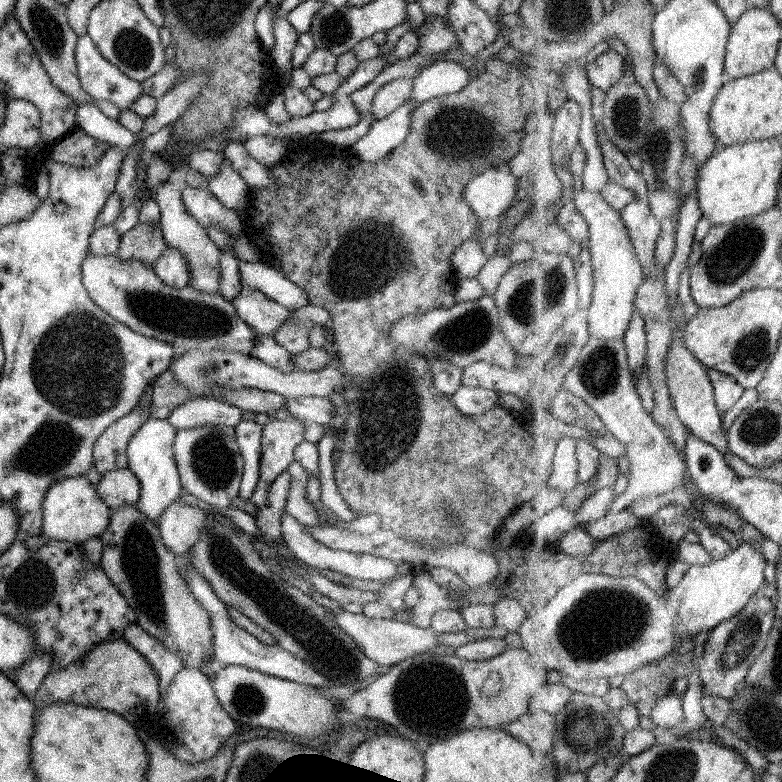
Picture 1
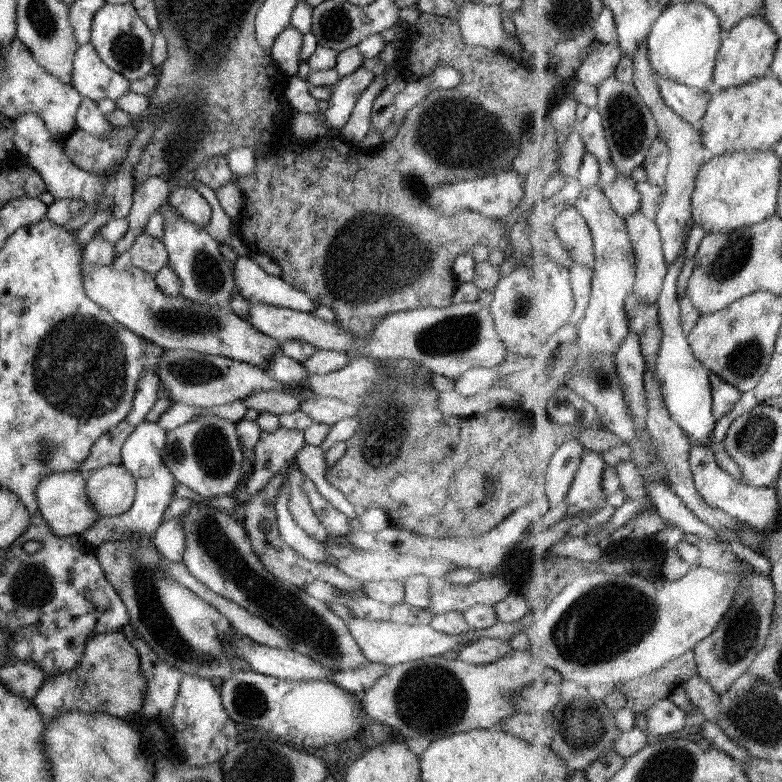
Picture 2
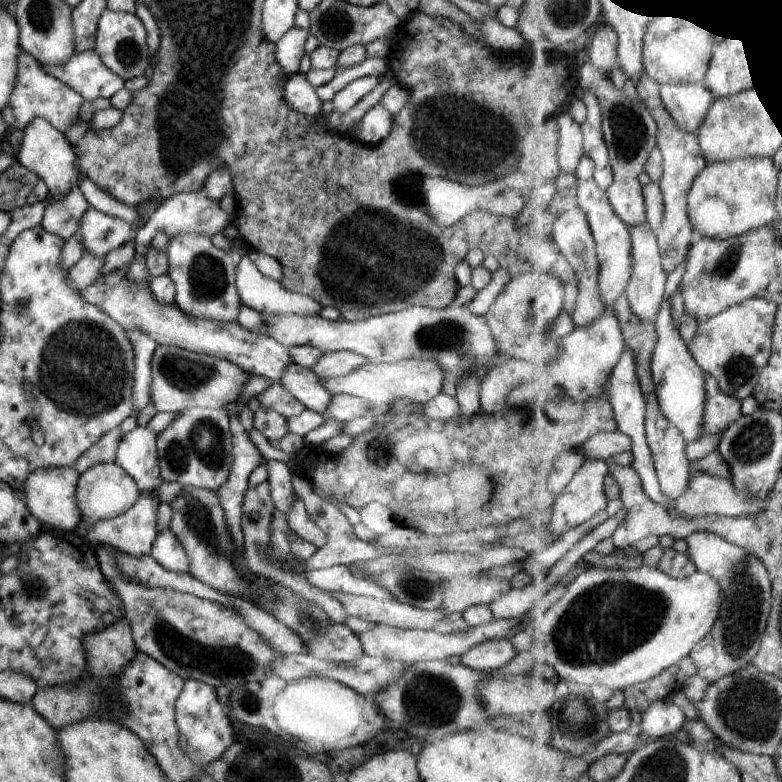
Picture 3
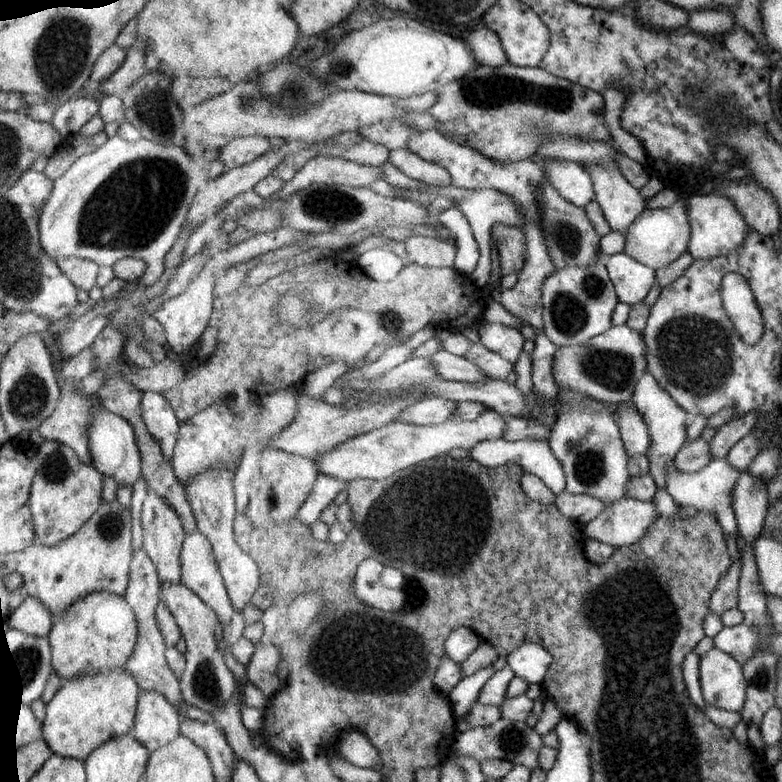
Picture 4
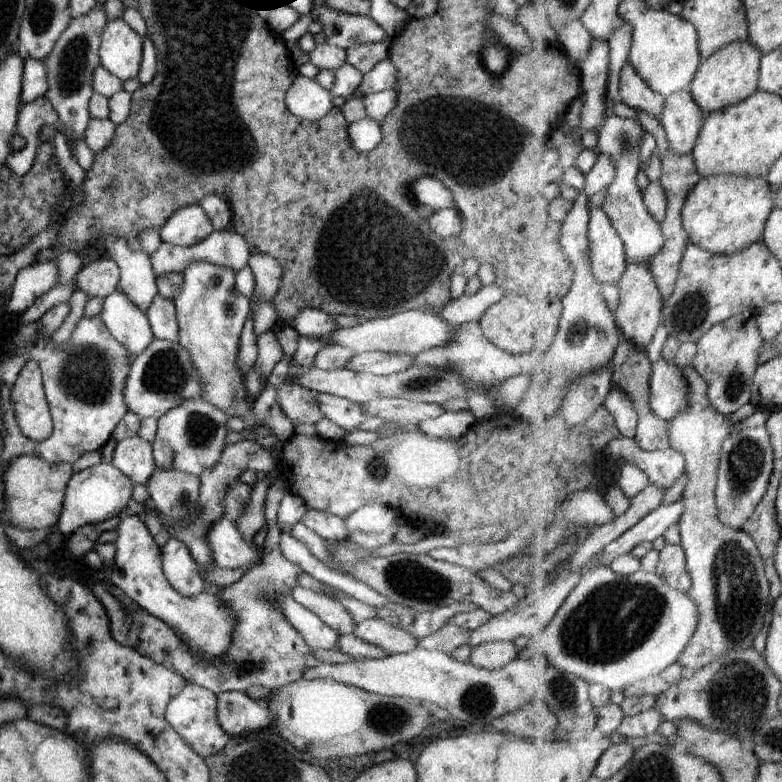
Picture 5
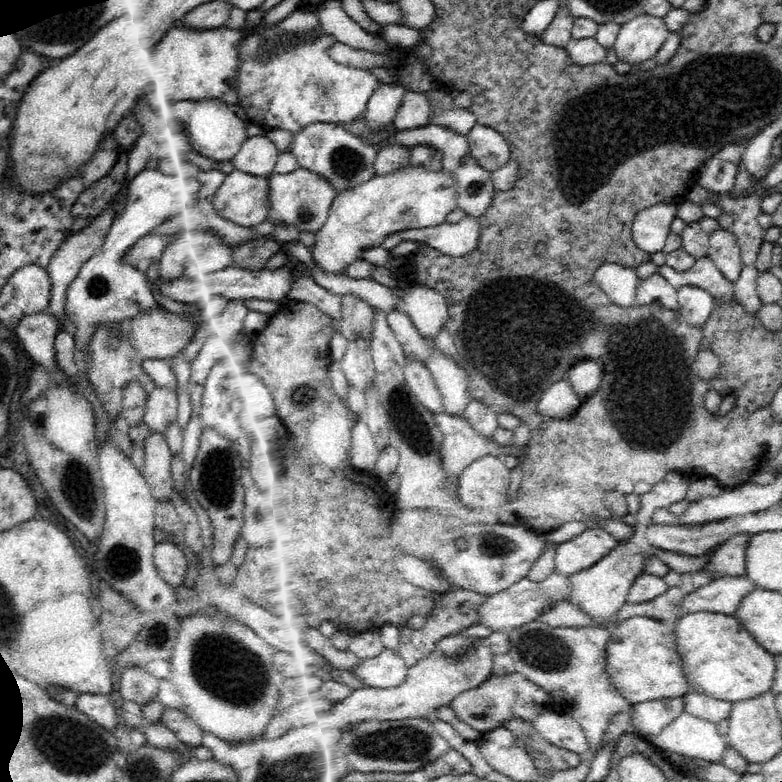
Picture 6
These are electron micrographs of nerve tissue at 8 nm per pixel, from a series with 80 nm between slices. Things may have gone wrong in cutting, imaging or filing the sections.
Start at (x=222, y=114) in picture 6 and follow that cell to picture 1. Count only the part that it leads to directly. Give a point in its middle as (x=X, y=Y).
(x=119, y=487)

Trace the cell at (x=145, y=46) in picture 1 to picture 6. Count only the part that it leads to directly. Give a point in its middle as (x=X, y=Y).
(x=639, y=39)

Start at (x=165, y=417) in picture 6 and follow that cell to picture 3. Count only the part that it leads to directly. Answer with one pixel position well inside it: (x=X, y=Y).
(x=257, y=509)

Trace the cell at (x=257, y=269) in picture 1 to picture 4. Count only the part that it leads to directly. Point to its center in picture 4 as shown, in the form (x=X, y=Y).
(x=535, y=455)

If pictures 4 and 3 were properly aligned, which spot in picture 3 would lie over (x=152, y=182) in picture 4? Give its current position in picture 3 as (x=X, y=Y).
(x=587, y=640)

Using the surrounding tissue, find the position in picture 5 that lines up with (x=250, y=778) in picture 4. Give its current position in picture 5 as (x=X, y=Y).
(x=601, y=37)

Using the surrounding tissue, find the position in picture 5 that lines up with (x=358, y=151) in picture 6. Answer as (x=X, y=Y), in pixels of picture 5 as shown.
(x=155, y=358)

